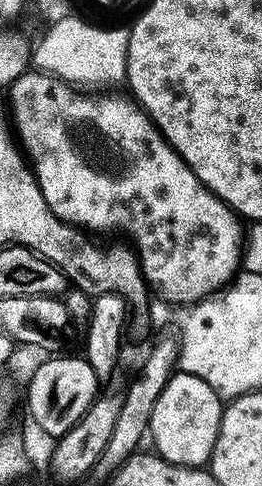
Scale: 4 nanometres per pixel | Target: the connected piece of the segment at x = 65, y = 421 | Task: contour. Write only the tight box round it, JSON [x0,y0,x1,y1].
[28,356,102,439]

